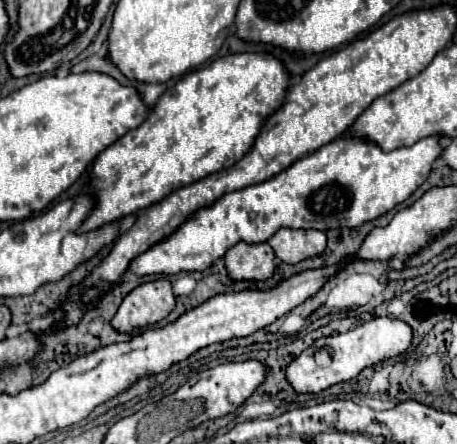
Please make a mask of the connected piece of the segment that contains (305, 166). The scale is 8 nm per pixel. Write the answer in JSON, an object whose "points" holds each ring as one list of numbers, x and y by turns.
{"points":[[436,136,392,152,382,152,376,144,358,138,336,138,312,156,294,162,278,176,224,194,214,206,198,210,168,240,140,254,130,264,130,272,140,276,204,272,234,244,268,242,280,228,314,228,322,232,332,228,360,228,412,196,428,178,432,162,438,156,440,140]]}

